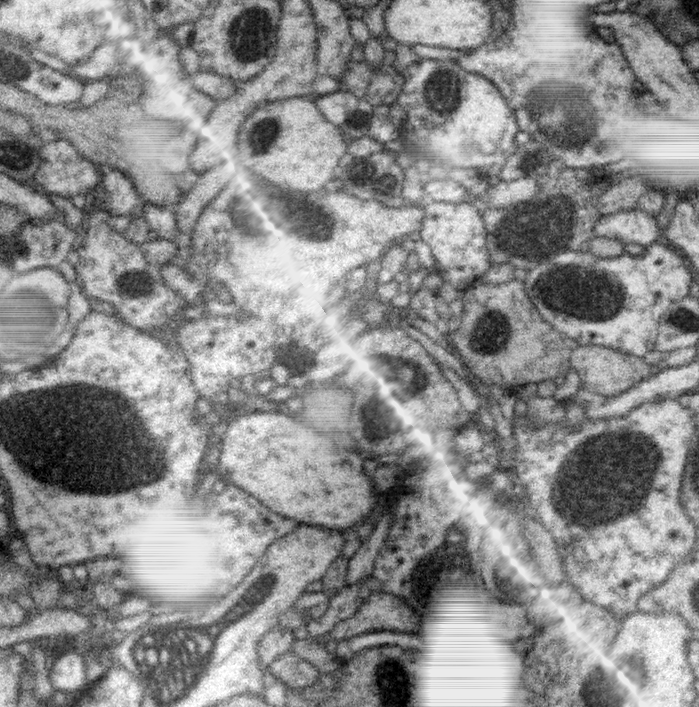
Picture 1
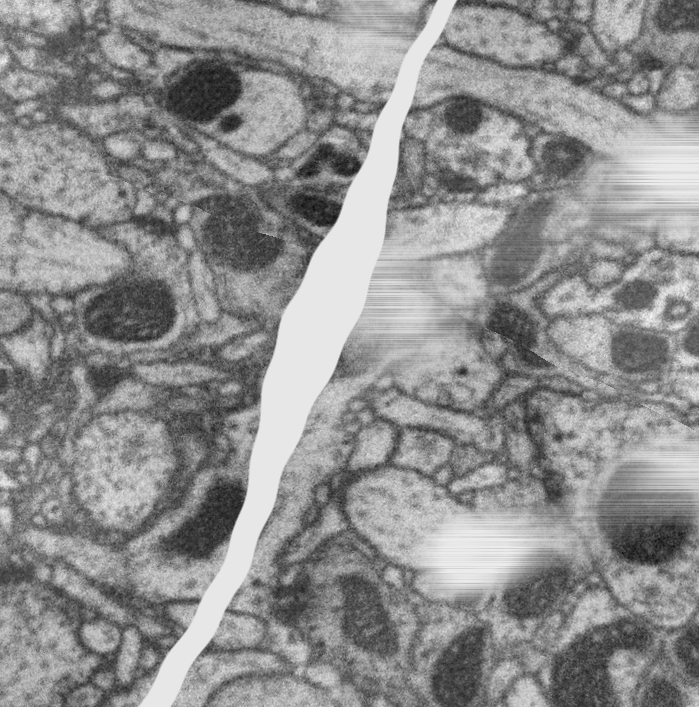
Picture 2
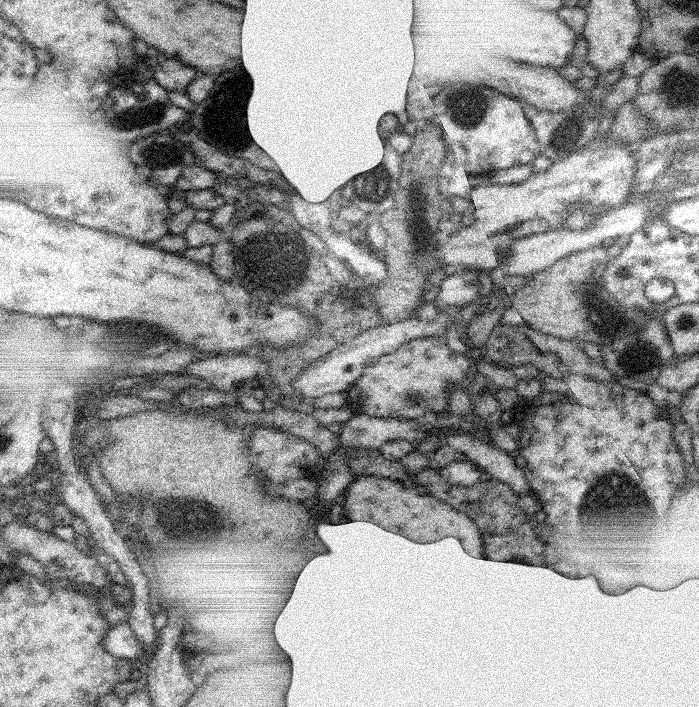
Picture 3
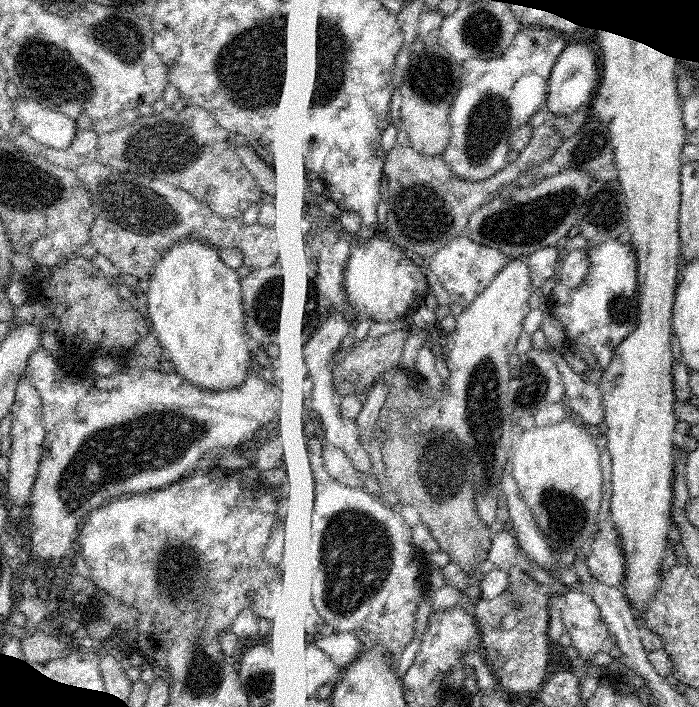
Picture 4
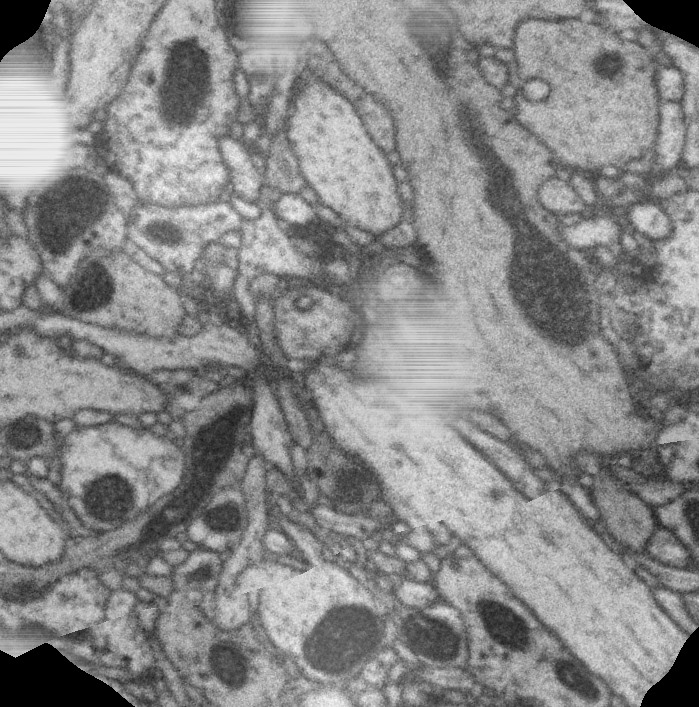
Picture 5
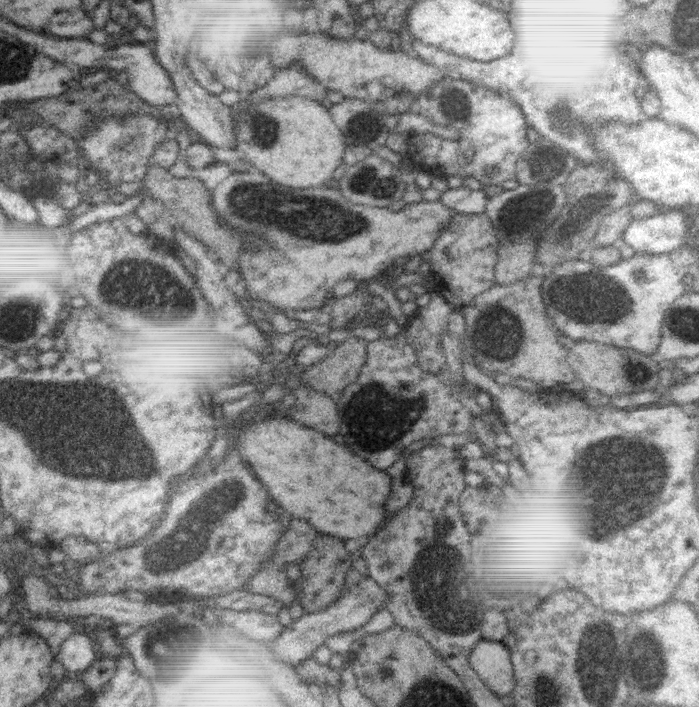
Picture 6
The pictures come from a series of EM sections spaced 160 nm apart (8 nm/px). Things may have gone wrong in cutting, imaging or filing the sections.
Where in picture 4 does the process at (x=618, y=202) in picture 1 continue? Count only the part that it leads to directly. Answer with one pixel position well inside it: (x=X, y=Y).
(x=427, y=207)

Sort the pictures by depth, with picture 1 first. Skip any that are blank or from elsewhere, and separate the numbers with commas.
1, 6, 4, 2, 3, 5

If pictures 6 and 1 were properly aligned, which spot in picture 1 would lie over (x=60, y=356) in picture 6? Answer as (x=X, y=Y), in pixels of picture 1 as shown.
(x=66, y=363)

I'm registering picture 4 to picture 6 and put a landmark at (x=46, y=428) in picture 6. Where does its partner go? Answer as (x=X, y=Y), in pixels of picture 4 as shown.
(x=177, y=625)

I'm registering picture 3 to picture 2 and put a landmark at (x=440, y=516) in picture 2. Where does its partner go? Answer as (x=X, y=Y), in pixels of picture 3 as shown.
(x=414, y=515)

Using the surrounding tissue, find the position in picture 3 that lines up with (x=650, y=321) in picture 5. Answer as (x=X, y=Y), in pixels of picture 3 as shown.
(x=99, y=553)

